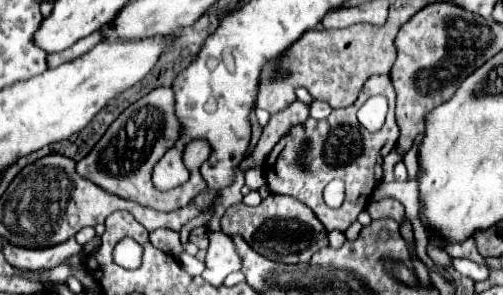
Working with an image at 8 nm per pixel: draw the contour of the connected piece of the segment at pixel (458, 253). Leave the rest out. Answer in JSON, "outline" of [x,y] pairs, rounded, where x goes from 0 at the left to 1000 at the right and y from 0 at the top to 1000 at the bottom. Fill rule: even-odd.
{"outline":[[[928,810],[924,824],[905,824],[901,837],[893,837],[889,851],[897,871],[920,871],[920,878],[936,878],[936,885],[956,885],[964,892],[964,878],[952,864],[944,810]]]}

